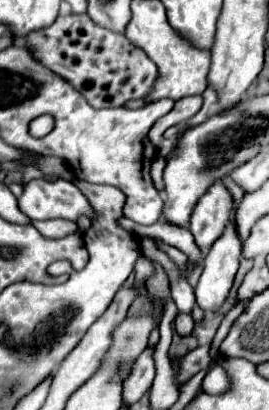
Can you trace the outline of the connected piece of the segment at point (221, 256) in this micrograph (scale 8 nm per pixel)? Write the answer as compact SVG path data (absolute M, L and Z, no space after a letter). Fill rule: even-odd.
M229 224L223 236L213 242L207 252L203 260L203 274L195 288L195 302L205 314L215 314L225 302L239 268L239 256L241 242L237 240L237 232L233 232L233 224Z

